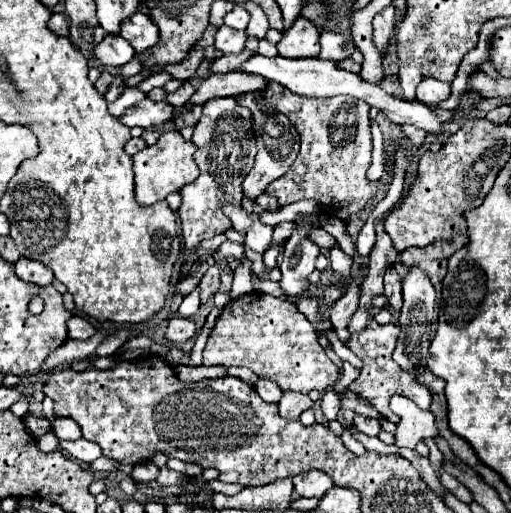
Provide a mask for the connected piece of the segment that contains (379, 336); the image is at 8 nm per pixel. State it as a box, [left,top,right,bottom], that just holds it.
[347,321,431,423]

